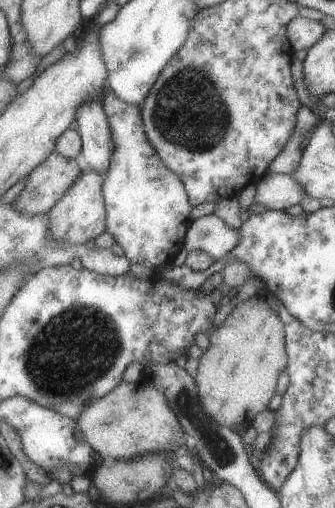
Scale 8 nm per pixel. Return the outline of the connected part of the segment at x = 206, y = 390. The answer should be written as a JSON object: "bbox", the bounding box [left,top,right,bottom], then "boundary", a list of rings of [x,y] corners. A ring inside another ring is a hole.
{"bbox":[194,295,287,434],"boundary":[[[257,295],[237,303],[219,327],[215,327],[207,336],[209,347],[203,351],[199,359],[197,373],[194,378],[197,396],[205,416],[215,420],[217,424],[232,428],[237,434],[250,427],[253,418],[268,408],[270,398],[275,393],[275,384],[279,372],[287,366],[285,352],[284,328],[279,315]]]}

